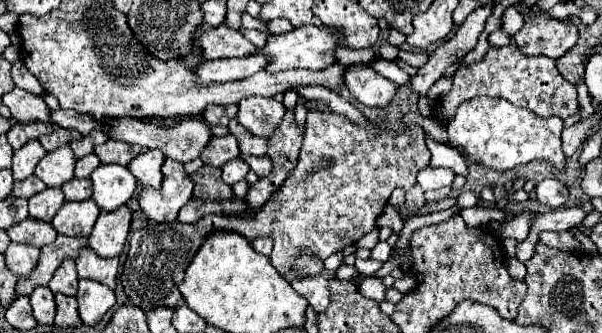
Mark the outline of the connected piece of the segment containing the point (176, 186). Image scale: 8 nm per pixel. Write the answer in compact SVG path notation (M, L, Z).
M165 158L161 172L163 172L161 190L145 188L139 196L139 206L143 208L143 212L149 220L175 222L179 210L193 196L193 184L191 184L187 172L183 170L181 162Z

